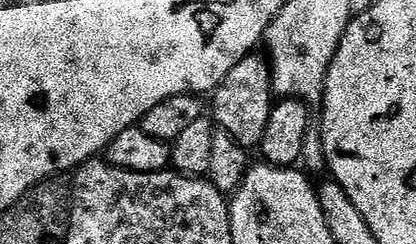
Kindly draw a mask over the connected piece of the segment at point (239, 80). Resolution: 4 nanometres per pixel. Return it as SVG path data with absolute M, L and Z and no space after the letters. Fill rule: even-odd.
M253 52L238 60L211 95L210 114L215 125L243 148L259 147L262 136L266 136L266 124L270 124L270 112L274 105L269 63L258 55Z

